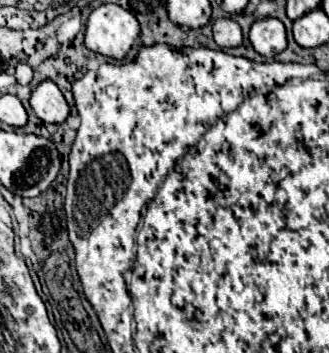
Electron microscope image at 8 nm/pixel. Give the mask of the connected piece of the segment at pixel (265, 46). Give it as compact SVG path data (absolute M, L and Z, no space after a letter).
M275 17L259 19L251 25L249 41L259 55L273 59L277 53L281 53L287 47L285 25Z

